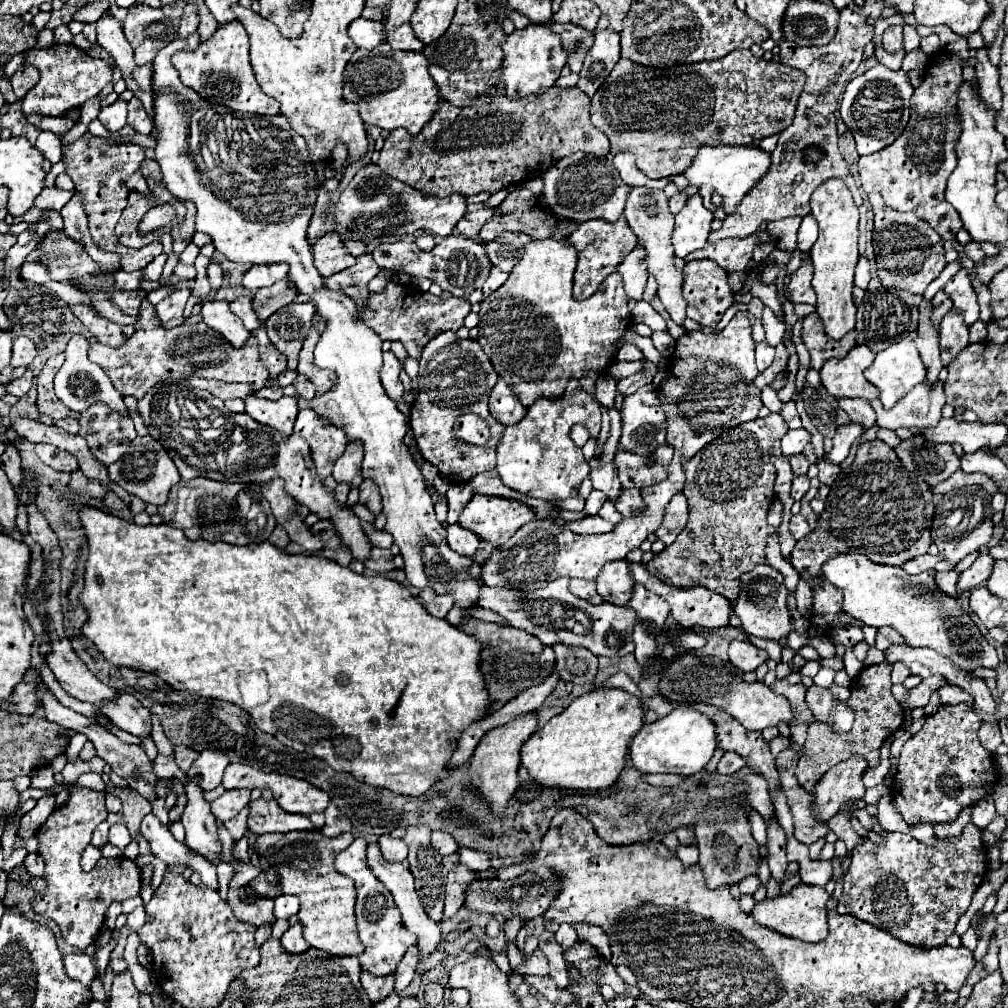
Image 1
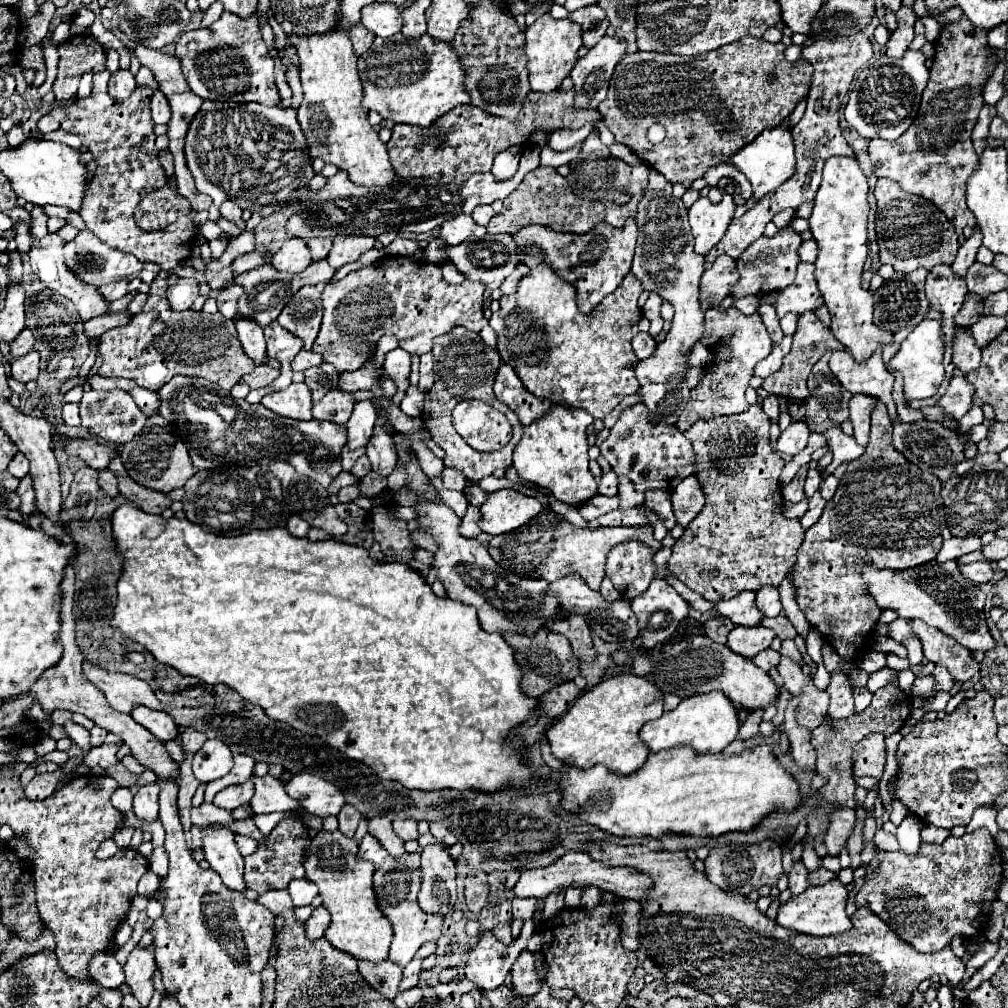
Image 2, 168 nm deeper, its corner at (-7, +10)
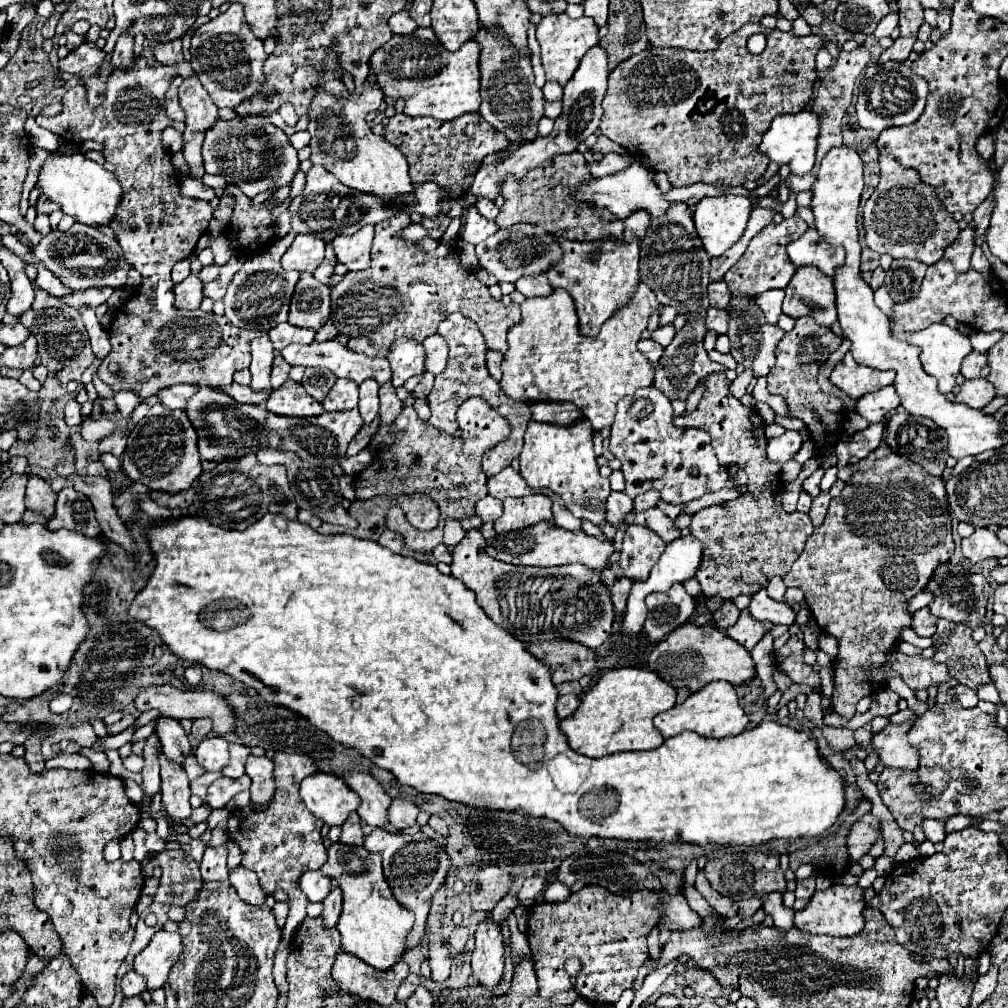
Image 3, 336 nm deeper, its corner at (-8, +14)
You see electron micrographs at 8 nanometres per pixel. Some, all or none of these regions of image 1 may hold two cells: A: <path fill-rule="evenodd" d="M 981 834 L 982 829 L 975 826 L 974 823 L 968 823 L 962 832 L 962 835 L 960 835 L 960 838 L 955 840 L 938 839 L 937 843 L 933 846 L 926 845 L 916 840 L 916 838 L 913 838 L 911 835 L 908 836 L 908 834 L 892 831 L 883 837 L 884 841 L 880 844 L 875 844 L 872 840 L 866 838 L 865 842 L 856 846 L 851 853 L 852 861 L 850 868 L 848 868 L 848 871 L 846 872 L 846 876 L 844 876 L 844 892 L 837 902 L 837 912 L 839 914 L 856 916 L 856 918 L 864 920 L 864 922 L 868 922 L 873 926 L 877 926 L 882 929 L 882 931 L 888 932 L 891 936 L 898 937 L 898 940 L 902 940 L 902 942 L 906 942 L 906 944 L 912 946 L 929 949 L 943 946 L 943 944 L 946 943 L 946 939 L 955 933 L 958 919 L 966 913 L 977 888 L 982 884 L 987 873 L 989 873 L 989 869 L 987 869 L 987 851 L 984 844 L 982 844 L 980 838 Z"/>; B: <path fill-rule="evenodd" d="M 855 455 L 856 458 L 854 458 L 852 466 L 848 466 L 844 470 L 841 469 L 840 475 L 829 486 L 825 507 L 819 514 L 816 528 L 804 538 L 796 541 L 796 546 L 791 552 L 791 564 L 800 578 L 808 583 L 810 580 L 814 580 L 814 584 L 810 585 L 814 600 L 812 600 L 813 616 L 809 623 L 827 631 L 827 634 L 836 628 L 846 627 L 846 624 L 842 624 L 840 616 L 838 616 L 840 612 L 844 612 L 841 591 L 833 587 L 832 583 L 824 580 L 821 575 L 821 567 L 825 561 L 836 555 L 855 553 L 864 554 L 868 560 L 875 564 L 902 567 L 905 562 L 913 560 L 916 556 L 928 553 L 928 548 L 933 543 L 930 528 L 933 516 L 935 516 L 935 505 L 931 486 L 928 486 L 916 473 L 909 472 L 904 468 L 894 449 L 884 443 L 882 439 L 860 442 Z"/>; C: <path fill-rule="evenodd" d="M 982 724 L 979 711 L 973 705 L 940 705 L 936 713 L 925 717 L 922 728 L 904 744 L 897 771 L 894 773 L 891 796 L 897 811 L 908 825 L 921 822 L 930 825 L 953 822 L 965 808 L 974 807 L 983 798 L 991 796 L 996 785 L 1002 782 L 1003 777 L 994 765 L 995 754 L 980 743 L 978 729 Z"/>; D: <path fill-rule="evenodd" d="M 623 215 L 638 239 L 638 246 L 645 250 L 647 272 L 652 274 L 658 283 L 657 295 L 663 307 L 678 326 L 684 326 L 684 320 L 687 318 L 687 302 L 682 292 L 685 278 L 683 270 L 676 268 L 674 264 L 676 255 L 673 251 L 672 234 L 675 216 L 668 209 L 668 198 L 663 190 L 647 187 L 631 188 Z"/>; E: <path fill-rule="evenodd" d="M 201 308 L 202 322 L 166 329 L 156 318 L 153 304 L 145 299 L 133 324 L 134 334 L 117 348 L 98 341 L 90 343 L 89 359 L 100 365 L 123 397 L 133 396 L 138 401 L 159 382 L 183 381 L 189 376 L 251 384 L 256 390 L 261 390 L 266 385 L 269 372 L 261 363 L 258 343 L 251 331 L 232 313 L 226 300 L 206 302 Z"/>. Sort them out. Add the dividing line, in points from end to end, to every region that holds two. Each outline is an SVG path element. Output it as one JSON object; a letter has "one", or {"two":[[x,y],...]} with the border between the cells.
{"A":"one","B":"one","C":"one","D":"one","E":{"two":[[202,321],[237,348],[242,347],[251,335]]}}

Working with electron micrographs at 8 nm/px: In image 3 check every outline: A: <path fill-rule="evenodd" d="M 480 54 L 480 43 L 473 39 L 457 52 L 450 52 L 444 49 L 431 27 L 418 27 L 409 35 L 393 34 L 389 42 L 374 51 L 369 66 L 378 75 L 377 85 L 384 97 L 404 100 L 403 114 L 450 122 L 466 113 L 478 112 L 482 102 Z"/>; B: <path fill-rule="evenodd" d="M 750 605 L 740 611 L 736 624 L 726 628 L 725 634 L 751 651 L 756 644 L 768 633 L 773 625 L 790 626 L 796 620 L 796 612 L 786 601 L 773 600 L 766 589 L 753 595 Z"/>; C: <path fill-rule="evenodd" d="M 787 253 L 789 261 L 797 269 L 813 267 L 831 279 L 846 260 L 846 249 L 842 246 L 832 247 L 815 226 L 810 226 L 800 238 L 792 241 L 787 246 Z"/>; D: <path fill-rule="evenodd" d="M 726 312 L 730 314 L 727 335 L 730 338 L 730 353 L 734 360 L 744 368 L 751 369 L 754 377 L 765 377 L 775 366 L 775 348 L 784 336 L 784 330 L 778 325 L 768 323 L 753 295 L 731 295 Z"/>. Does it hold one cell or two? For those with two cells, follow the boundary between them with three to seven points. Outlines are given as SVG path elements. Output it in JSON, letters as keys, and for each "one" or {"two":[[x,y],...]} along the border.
{"A":"one","B":{"two":[[749,607],[748,611],[754,617],[760,620],[767,620],[773,624]]},"C":"one","D":"one"}

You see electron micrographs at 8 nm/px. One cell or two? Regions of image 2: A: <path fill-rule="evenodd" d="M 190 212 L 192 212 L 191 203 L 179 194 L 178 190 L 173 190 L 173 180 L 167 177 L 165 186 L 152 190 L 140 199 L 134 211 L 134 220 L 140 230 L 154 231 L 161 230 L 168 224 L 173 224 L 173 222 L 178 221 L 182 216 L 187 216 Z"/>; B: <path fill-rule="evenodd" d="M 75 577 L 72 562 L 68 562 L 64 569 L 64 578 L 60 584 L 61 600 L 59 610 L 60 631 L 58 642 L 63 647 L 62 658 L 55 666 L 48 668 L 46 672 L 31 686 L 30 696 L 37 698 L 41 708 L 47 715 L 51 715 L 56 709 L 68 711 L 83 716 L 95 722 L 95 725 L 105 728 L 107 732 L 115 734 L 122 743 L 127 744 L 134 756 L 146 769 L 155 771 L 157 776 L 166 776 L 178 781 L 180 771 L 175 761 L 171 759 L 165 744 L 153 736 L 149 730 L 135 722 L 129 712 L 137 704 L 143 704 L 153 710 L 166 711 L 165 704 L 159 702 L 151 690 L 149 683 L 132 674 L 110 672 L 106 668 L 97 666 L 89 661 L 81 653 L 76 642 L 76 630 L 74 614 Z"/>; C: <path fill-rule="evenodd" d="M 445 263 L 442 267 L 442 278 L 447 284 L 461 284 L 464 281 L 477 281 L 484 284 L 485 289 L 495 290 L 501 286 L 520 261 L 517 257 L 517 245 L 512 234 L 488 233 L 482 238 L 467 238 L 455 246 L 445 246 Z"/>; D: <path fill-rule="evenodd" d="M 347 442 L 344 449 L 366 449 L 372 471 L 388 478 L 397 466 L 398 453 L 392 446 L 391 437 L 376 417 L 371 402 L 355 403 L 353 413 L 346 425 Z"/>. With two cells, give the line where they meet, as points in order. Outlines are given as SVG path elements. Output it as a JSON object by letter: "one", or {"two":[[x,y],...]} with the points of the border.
{"A":"one","B":{"two":[[85,658],[81,663],[82,675],[104,695],[105,699],[113,707],[128,713]]},"C":{"two":[[445,262],[449,262],[465,279]]},"D":{"two":[[378,419],[374,423],[366,447]]}}

